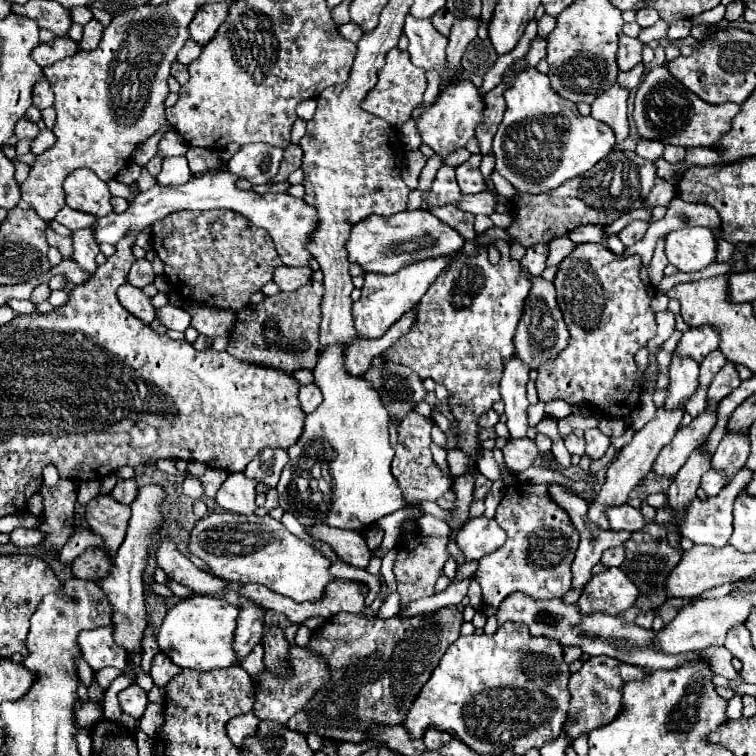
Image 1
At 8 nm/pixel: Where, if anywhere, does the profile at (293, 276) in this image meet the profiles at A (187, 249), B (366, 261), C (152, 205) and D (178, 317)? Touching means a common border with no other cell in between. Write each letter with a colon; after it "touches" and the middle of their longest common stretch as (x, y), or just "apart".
A: touches (274, 269)
B: apart
C: touches (294, 266)
D: apart

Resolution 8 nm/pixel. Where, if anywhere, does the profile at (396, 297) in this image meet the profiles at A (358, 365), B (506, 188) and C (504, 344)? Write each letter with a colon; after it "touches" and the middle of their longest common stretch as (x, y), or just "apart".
A: touches (389, 327)
B: apart
C: touches (431, 285)

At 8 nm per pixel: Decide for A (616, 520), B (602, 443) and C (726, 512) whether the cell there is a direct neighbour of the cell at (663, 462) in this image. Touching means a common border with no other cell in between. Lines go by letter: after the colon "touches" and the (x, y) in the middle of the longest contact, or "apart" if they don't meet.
A: apart
B: apart
C: apart

